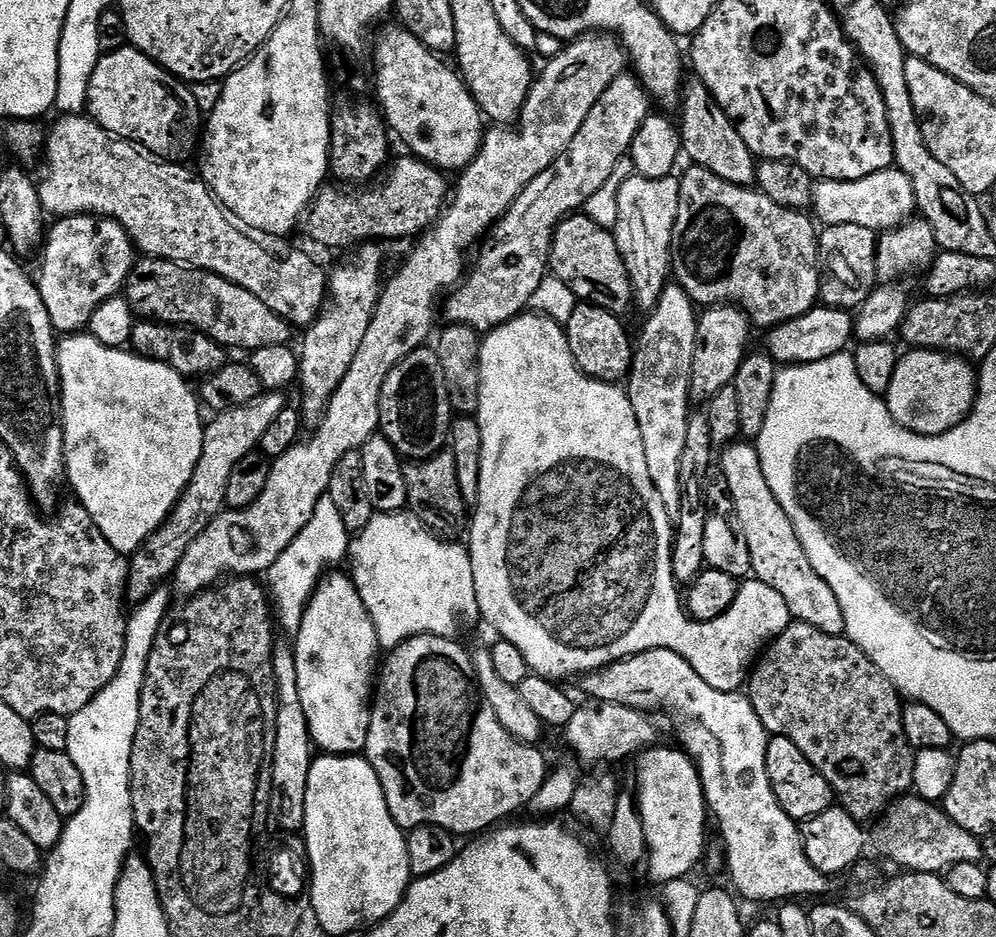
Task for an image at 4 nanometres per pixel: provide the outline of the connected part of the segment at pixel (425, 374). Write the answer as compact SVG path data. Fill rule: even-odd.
M425 346L414 350L386 378L380 395L380 427L383 436L396 447L396 451L408 462L428 460L445 451L450 440L454 413L450 394L446 394L446 374L442 374L442 362L438 362L435 347Z

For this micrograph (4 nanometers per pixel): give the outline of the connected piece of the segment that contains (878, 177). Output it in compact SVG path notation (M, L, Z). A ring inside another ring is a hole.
M895 166L857 180L821 180L812 193L812 204L816 208L815 219L821 225L866 226L877 234L913 219L916 212L914 186L910 186L910 178Z

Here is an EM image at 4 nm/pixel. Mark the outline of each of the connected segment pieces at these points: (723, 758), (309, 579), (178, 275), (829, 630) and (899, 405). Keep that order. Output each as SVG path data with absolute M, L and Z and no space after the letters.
M665 648L646 650L642 654L627 656L624 660L608 664L596 672L586 672L579 677L578 684L589 700L614 702L618 706L633 708L645 714L664 711L668 715L668 720L680 739L679 747L687 752L700 772L709 813L714 817L715 823L716 820L720 823L720 836L724 839L722 852L726 857L726 868L728 864L728 872L732 875L731 887L741 897L744 895L748 900L776 900L775 902L792 902L797 898L804 898L800 896L827 897L824 895L828 892L829 877L810 866L810 858L806 858L804 840L800 836L797 821L789 818L786 810L778 806L778 798L774 798L770 774L766 774L766 750L770 734L762 726L758 714L754 714L754 706L743 691L714 690L714 686L698 678L694 666L690 666L686 658Z
M323 496L314 506L314 514L306 526L302 526L302 534L282 550L278 562L266 573L266 588L274 605L274 616L289 634L300 631L302 618L308 609L316 587L320 585L329 570L345 563L350 552L350 533L342 522L342 514L338 514L338 506L334 506L334 498Z
M151 258L137 259L132 266L132 273L128 275L128 283L122 293L128 305L140 320L154 320L158 324L179 324L196 329L218 342L225 350L245 348L245 353L262 350L262 346L282 346L291 341L293 325L287 324L266 302L254 298L250 290L242 290L234 282L222 278L218 274L203 272L197 268L188 268L184 264L175 264L169 260L153 260Z
M737 442L727 445L721 452L724 453L721 456L719 453L718 467L726 478L728 497L732 500L740 533L746 538L746 546L750 546L752 576L782 594L793 621L814 626L822 630L822 634L845 635L838 598L834 598L834 590L830 590L814 566L810 566L810 558L806 558L806 550L797 538L786 510L782 510L762 474L755 447L748 442Z
M912 348L896 361L894 378L890 378L886 393L886 403L892 417L906 430L917 432L919 436L941 436L968 417L972 405L976 403L977 383L977 369L965 357L950 352L935 352L932 348Z

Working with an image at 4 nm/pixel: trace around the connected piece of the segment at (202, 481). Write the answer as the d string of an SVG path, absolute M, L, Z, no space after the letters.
M265 391L257 400L246 406L231 408L225 412L217 412L207 421L204 430L202 458L198 458L198 466L180 496L180 501L172 507L164 524L137 552L131 553L128 566L128 582L126 600L129 605L140 604L154 590L161 587L167 578L175 577L178 562L182 562L182 554L210 526L210 522L226 508L226 486L230 483L230 473L234 466L242 462L250 453L257 451L264 440L264 435L276 424L276 419L284 412L284 392Z

